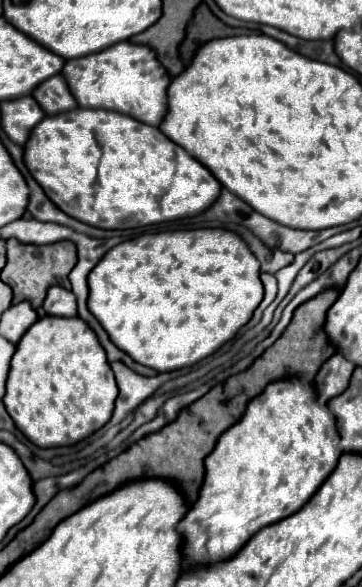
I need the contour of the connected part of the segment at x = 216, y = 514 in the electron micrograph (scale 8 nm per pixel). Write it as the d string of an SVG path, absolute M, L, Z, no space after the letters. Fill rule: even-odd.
M297 377L269 383L263 393L249 401L243 417L219 437L213 453L205 459L205 483L201 495L179 523L179 529L185 535L183 569L197 563L229 559L259 529L299 511L337 467L341 453L337 419L327 409L327 403L319 399L315 385Z

